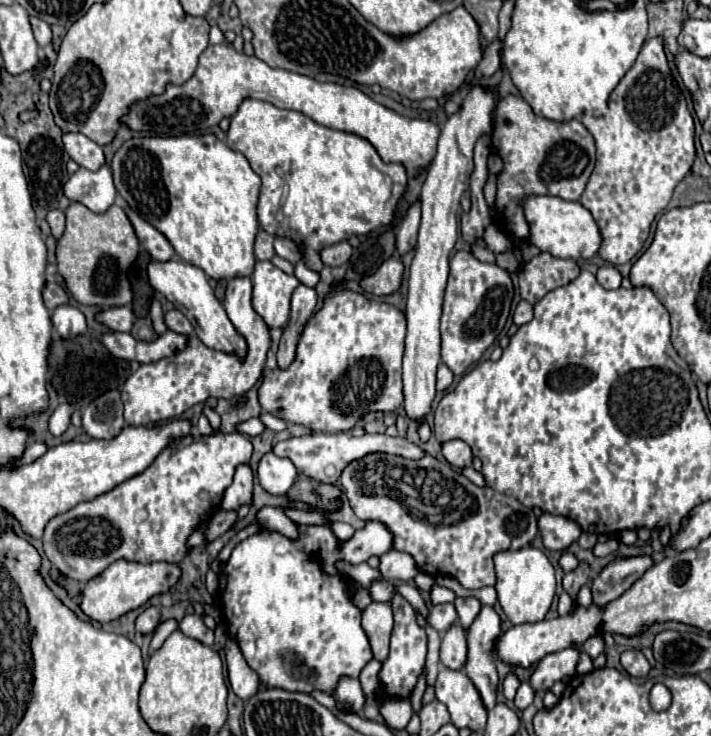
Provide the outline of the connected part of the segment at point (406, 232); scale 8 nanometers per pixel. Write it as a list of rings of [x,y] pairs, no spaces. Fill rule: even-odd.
[[[416,202],[408,208],[406,218],[396,228],[396,250],[398,250],[400,256],[408,254],[416,246],[418,228],[420,228],[420,204]]]

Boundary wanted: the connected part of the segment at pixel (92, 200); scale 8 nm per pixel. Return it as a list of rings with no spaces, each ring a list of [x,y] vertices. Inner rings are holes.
[[[102,166],[98,172],[80,168],[64,184],[64,194],[72,202],[80,202],[96,214],[106,212],[116,200],[116,188],[112,184],[110,168]]]

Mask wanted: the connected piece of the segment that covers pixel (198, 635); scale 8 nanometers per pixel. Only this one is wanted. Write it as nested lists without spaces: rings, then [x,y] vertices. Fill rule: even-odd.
[[[198,614],[184,616],[184,620],[180,622],[178,628],[180,628],[186,636],[196,638],[196,640],[200,640],[200,642],[206,644],[206,646],[212,646],[212,642],[214,642],[214,632],[204,626],[204,622],[202,622],[202,618],[200,618]]]

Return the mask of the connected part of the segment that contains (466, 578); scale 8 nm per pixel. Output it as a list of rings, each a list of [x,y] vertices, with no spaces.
[[[374,452],[374,456],[364,456],[362,460],[354,460],[354,464],[348,464],[346,472],[342,472],[340,476],[340,484],[360,520],[378,520],[386,524],[386,528],[390,528],[394,536],[394,550],[408,552],[422,572],[434,578],[452,576],[464,588],[494,586],[496,576],[492,556],[500,550],[518,550],[522,546],[528,546],[538,530],[534,512],[514,500],[514,496],[496,492],[490,486],[478,488],[468,478],[454,472],[448,462],[438,462],[428,454],[420,460],[406,460],[402,456]]]

